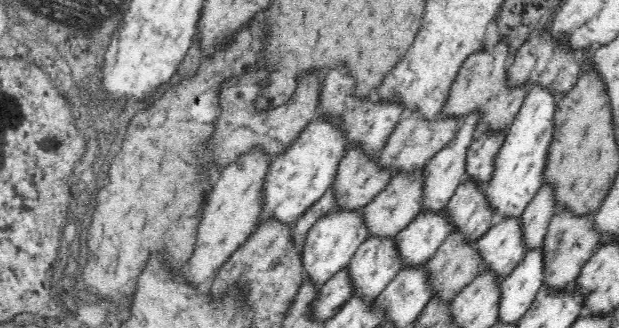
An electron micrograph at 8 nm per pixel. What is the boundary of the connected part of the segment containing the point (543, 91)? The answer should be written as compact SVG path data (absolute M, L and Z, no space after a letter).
M533 82L523 106L511 120L505 144L495 162L493 178L485 192L487 202L497 212L497 218L519 218L525 212L527 204L535 198L535 194L543 186L545 170L547 170L547 156L551 154L551 142L555 136L557 100L559 98L555 98L551 88L539 82Z

